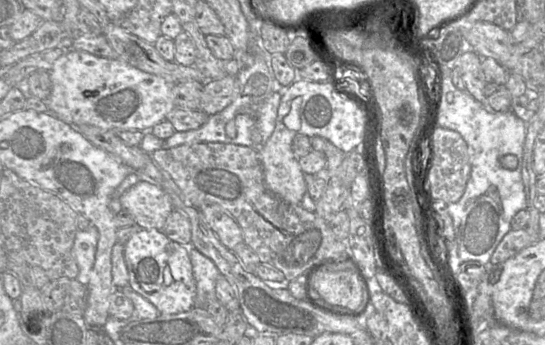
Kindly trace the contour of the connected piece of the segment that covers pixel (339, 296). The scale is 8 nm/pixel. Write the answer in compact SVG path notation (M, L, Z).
M342 264L318 267L309 276L309 285L318 293L323 306L339 306L358 312L365 310L370 301L364 277L357 269Z

